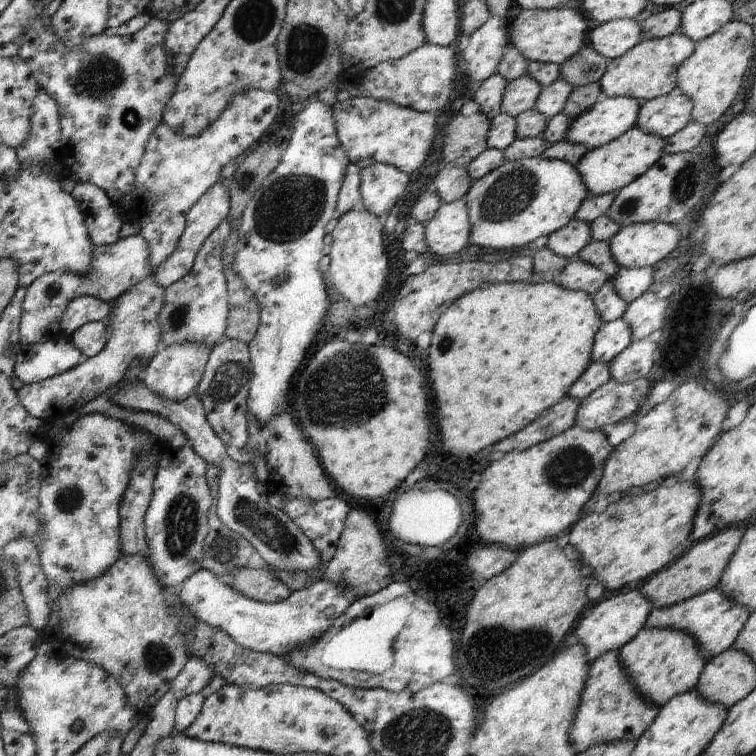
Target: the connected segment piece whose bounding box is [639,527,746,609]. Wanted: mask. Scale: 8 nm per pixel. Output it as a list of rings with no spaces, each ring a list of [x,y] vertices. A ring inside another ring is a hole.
[[[728,527],[713,537],[707,537],[696,544],[694,543],[684,556],[678,557],[663,571],[658,571],[648,582],[645,582],[645,585],[639,590],[642,596],[645,596],[651,602],[651,606],[654,609],[661,609],[678,604],[680,601],[688,600],[693,596],[717,587],[720,575],[741,543],[745,530],[746,527]]]

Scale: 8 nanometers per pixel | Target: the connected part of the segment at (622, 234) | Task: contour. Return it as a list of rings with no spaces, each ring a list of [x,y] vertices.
[[[636,223],[622,227],[609,241],[613,259],[619,267],[653,267],[668,256],[680,242],[676,225]]]

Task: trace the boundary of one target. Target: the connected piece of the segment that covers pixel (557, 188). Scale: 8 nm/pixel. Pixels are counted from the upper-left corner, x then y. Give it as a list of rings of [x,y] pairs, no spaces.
[[[535,158],[507,161],[482,179],[472,182],[472,186],[462,198],[470,217],[470,244],[492,250],[522,248],[540,236],[550,236],[559,228],[566,226],[573,218],[582,201],[588,197],[585,184],[576,169],[564,161]]]

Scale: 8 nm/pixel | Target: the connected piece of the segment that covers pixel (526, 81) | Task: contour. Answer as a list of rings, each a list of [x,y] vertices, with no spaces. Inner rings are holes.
[[[530,75],[508,81],[501,102],[501,112],[517,117],[522,112],[534,109],[542,85]]]

